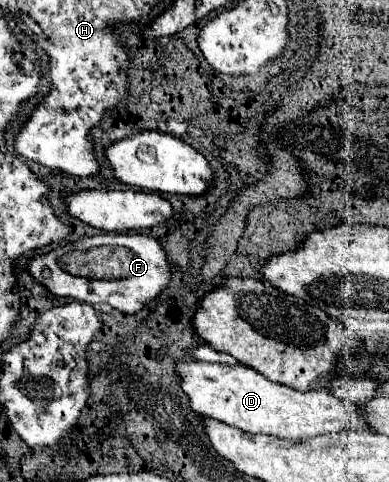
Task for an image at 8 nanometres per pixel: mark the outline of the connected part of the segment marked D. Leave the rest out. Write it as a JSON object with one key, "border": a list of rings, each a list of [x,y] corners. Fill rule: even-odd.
{"border":[[[207,344],[189,348],[189,356],[197,358],[191,362],[177,362],[175,374],[181,378],[181,388],[189,398],[189,408],[197,414],[211,416],[219,422],[235,426],[249,434],[271,434],[277,438],[301,442],[317,434],[331,434],[341,430],[367,430],[359,406],[349,404],[347,400],[335,398],[327,390],[309,390],[299,392],[283,384],[269,382],[259,372],[231,360],[229,354],[211,350]],[[207,360],[207,362],[201,362]],[[227,362],[227,364],[211,364]]]}

